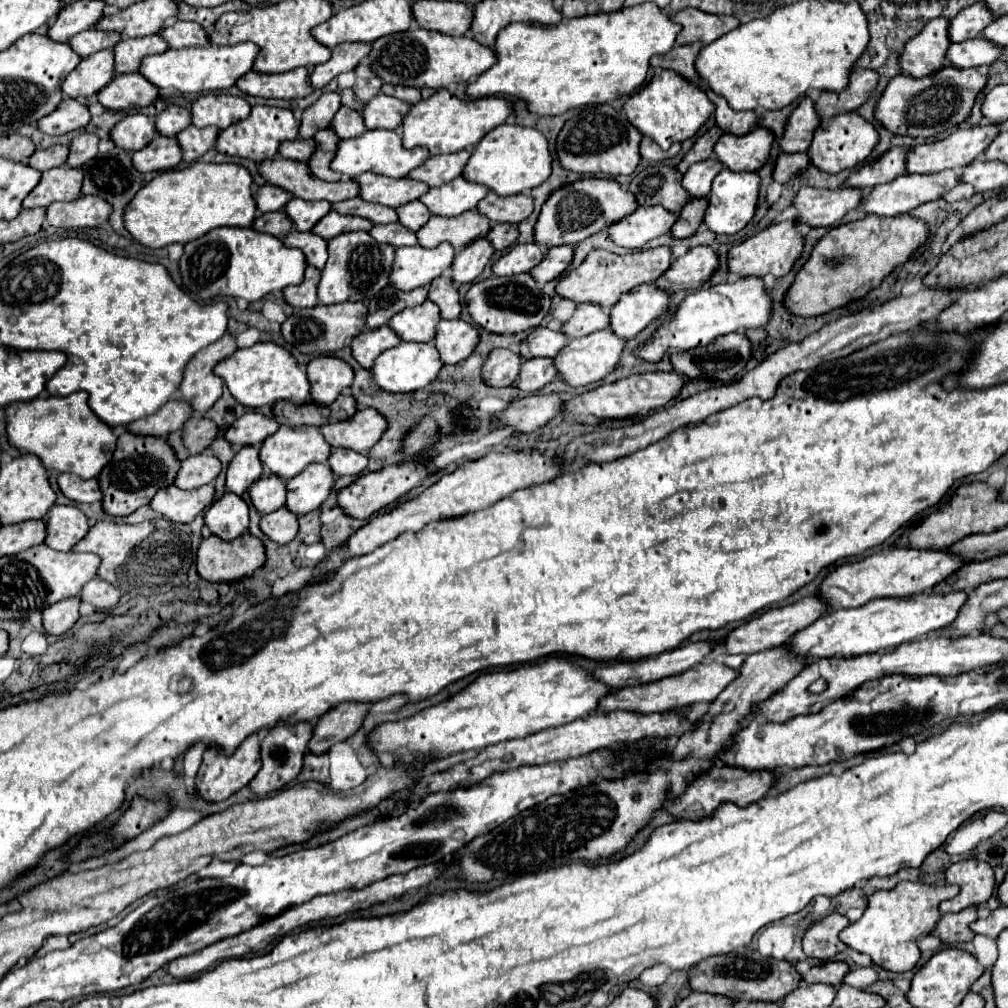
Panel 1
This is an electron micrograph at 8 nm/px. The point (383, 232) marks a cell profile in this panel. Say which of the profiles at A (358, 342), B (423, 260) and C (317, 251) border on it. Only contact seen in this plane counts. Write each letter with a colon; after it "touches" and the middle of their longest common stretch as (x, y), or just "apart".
A: apart
B: touches (406, 246)
C: apart

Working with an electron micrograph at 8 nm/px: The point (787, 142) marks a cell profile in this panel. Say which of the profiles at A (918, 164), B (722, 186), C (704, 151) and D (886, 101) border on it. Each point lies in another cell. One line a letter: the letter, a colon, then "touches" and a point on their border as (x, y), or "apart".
A: apart
B: apart
C: apart
D: apart

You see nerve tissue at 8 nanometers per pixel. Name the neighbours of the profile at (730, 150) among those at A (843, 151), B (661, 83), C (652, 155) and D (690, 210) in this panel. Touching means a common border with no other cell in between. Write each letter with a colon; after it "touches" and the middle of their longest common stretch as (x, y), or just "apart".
A: apart
B: apart
C: apart
D: apart

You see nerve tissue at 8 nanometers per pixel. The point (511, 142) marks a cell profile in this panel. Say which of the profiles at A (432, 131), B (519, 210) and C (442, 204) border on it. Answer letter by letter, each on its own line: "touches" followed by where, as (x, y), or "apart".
A: touches (485, 134)
B: touches (509, 195)
C: touches (475, 183)

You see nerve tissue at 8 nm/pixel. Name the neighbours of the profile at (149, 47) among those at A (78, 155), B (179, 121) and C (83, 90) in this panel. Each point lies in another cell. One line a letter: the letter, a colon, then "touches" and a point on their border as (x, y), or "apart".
A: apart
B: apart
C: touches (113, 62)

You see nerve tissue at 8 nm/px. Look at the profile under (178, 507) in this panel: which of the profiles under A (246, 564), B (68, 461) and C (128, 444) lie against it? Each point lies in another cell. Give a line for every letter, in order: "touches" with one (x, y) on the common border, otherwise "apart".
A: apart
B: apart
C: touches (158, 490)

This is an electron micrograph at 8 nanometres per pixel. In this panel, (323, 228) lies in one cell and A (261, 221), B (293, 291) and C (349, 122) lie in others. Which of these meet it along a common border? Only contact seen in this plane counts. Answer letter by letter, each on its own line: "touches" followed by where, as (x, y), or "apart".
A: apart
B: apart
C: apart

